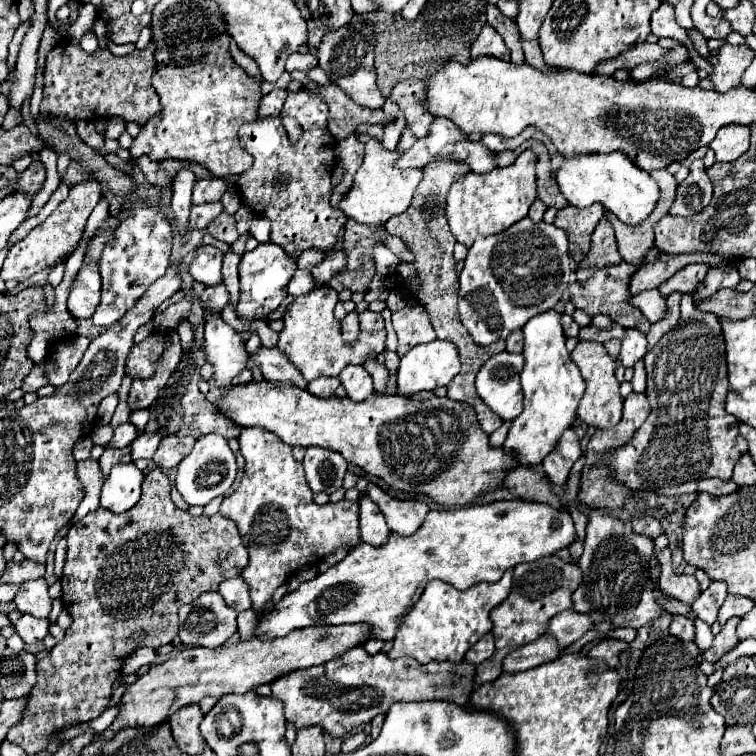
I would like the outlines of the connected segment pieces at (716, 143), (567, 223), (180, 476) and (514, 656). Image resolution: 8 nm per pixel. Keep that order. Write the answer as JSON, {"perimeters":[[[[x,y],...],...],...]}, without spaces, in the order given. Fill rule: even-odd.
{"perimeters":[[[[734,124],[720,128],[710,148],[716,152],[718,162],[732,162],[748,150],[748,144],[750,144],[750,128]]],[[[568,204],[566,208],[558,210],[554,224],[568,234],[570,254],[576,262],[582,262],[582,258],[588,254],[590,236],[602,216],[604,216],[602,204],[592,204],[588,208],[576,208]]],[[[206,434],[204,438],[196,440],[192,452],[180,462],[176,474],[176,488],[190,506],[206,506],[212,498],[226,494],[226,490],[236,480],[236,472],[236,458],[228,446],[228,440],[218,434]]],[[[542,636],[540,640],[532,642],[530,646],[522,646],[514,652],[510,652],[504,658],[504,672],[518,672],[518,670],[528,670],[532,666],[544,664],[548,660],[554,660],[562,656],[564,648],[550,636]]]]}

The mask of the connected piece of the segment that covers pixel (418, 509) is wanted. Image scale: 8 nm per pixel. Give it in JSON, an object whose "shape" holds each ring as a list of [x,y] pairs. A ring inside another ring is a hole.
{"shape":[[[376,484],[368,486],[368,496],[382,510],[390,530],[400,532],[402,536],[410,536],[412,532],[416,532],[420,528],[420,524],[424,522],[424,516],[430,512],[428,502],[424,502],[424,500],[398,500],[398,498],[392,498],[390,494],[386,494]]]}

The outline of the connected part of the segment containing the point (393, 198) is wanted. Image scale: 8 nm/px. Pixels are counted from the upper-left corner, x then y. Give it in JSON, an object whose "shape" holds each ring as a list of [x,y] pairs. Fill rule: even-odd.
{"shape":[[[372,138],[366,144],[366,156],[356,172],[354,186],[350,192],[342,198],[340,210],[360,222],[360,224],[386,224],[392,216],[398,216],[410,208],[412,196],[416,192],[418,182],[422,180],[422,170],[400,170],[396,168],[396,160],[400,158],[402,152],[398,150],[386,150],[376,138]]]}

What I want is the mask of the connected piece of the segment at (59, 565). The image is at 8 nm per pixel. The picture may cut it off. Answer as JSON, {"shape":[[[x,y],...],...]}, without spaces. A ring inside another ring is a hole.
{"shape":[[[60,538],[58,546],[56,546],[54,558],[54,574],[56,578],[61,578],[66,560],[66,538]]]}

